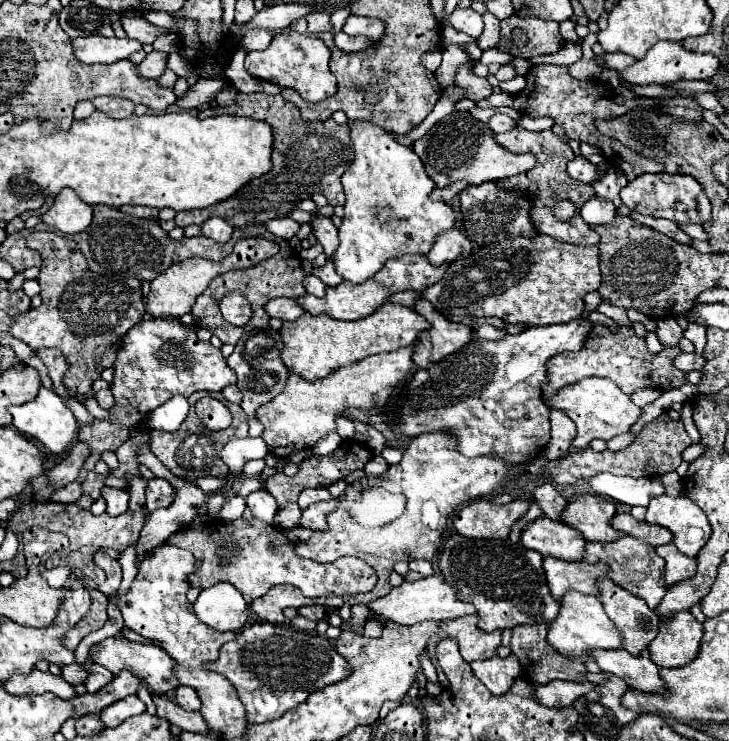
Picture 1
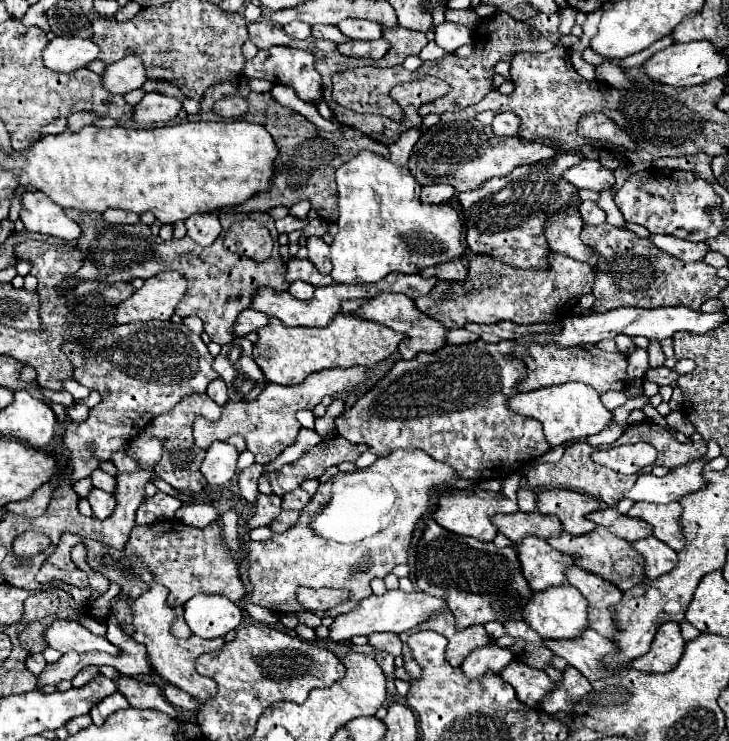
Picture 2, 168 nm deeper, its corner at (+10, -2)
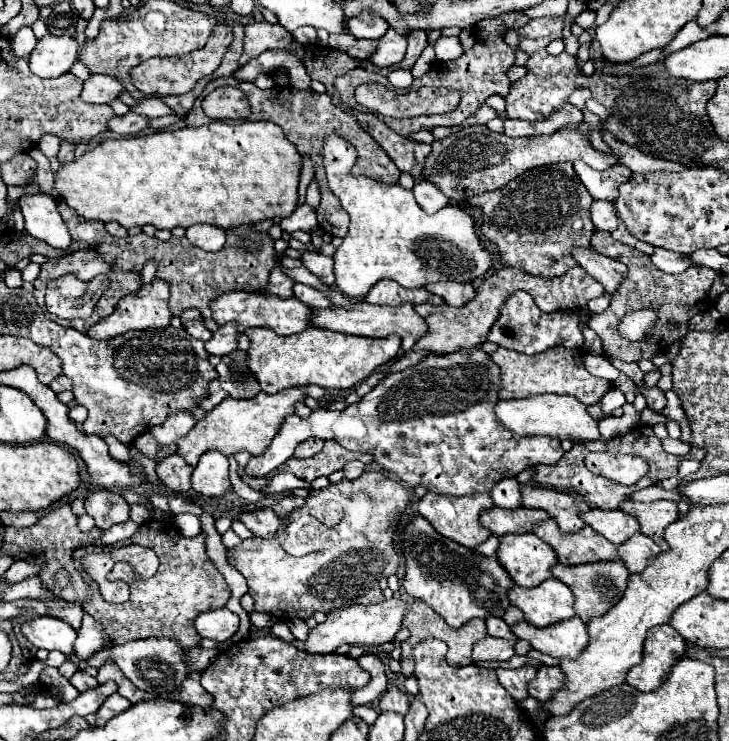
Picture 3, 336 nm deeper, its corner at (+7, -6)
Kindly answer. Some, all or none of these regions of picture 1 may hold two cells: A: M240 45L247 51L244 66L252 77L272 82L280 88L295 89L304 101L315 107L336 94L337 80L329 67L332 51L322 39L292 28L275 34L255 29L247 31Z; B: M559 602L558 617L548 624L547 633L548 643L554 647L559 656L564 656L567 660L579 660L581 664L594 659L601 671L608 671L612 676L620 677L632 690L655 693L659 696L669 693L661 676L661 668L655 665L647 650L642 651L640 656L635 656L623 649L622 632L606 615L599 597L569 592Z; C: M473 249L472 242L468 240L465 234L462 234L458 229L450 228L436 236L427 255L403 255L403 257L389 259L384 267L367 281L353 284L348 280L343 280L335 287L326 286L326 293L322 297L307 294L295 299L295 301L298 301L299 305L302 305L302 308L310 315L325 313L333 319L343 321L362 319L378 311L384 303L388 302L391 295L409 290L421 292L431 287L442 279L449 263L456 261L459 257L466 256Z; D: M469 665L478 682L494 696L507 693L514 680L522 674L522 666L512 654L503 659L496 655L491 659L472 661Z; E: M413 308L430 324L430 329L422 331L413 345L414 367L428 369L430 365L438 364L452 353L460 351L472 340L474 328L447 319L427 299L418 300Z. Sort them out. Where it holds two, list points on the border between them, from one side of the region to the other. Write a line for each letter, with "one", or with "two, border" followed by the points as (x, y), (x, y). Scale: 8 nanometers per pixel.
A: two, border (273, 34), (271, 41), (266, 47), (261, 50), (251, 50), (247, 53)
B: two, border (622, 648), (599, 648), (592, 654), (594, 658)
C: two, border (427, 255), (427, 258), (433, 264), (448, 263)
D: one
E: one

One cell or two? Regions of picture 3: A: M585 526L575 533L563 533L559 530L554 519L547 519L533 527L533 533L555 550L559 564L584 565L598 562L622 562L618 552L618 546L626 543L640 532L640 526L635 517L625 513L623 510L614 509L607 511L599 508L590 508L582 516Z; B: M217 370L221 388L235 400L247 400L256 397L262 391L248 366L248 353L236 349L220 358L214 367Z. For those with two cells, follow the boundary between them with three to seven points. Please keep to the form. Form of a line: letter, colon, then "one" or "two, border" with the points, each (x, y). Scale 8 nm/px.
A: two, border (586, 523), (605, 538), (618, 545)
B: one

